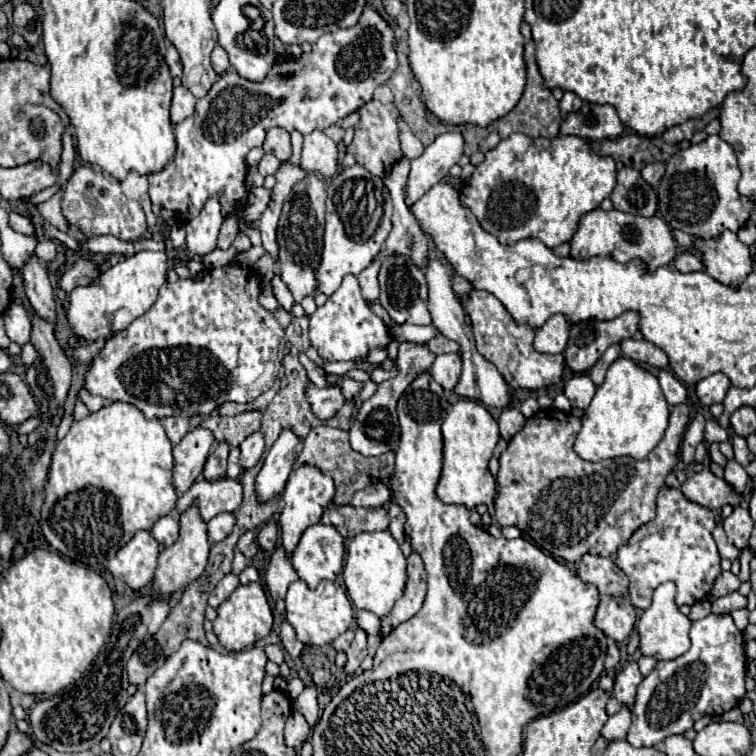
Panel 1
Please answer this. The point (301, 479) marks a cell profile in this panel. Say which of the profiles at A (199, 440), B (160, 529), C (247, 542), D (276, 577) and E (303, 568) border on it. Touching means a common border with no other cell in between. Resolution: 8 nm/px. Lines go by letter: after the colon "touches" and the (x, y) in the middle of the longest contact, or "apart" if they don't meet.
A: apart
B: apart
C: apart
D: touches (284, 553)
E: touches (301, 536)

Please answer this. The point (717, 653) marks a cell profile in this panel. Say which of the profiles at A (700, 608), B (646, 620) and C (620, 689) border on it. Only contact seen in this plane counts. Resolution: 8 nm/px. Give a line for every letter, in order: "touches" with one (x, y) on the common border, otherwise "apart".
A: touches (702, 617)
B: touches (686, 651)
C: touches (636, 692)

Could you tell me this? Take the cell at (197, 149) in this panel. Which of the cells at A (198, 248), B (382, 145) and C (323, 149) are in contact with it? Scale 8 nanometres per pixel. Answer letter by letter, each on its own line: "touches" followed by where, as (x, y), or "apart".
A: touches (203, 207)
B: touches (365, 103)
C: touches (312, 131)

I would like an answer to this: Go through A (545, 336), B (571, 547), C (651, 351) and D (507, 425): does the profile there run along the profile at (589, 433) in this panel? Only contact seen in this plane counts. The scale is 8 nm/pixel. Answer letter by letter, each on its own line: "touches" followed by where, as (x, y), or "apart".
A: apart
B: touches (617, 456)
C: touches (629, 357)
D: apart

